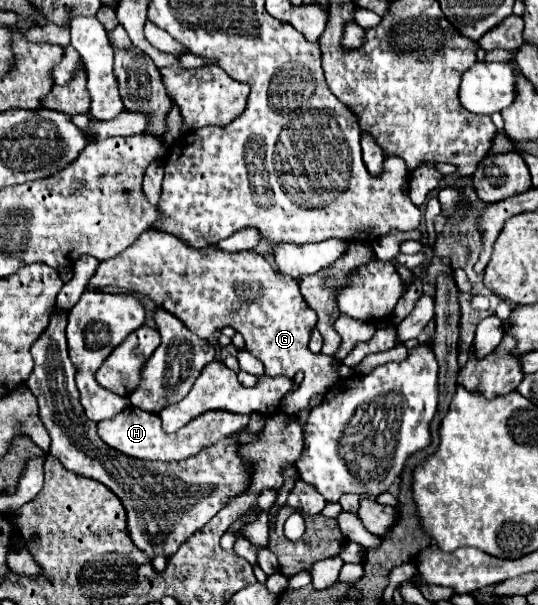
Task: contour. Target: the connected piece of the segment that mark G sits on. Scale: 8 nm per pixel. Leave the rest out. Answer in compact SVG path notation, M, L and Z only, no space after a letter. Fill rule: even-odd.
M148 230L132 246L120 252L120 256L100 262L96 274L88 282L90 290L98 286L120 286L126 290L138 290L142 294L148 294L160 308L180 318L186 324L186 328L194 332L198 338L210 338L216 330L224 326L232 326L244 336L246 350L264 364L266 376L282 374L294 378L294 374L302 370L306 374L308 398L312 394L324 394L336 380L339 380L340 366L332 356L312 354L308 350L310 330L314 328L314 312L304 302L296 280L274 272L274 268L254 250L242 250L236 254L216 250L212 246L202 250L190 250L174 234Z

